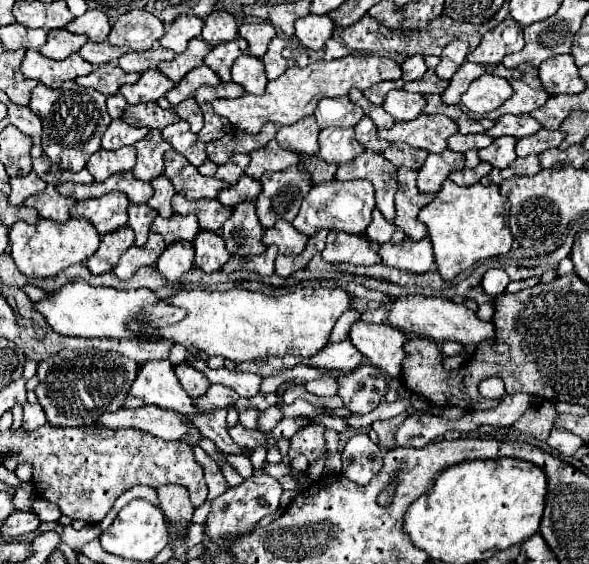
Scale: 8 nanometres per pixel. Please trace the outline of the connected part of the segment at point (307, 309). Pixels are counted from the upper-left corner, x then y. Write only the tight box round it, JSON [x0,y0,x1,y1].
[130,288,354,362]

